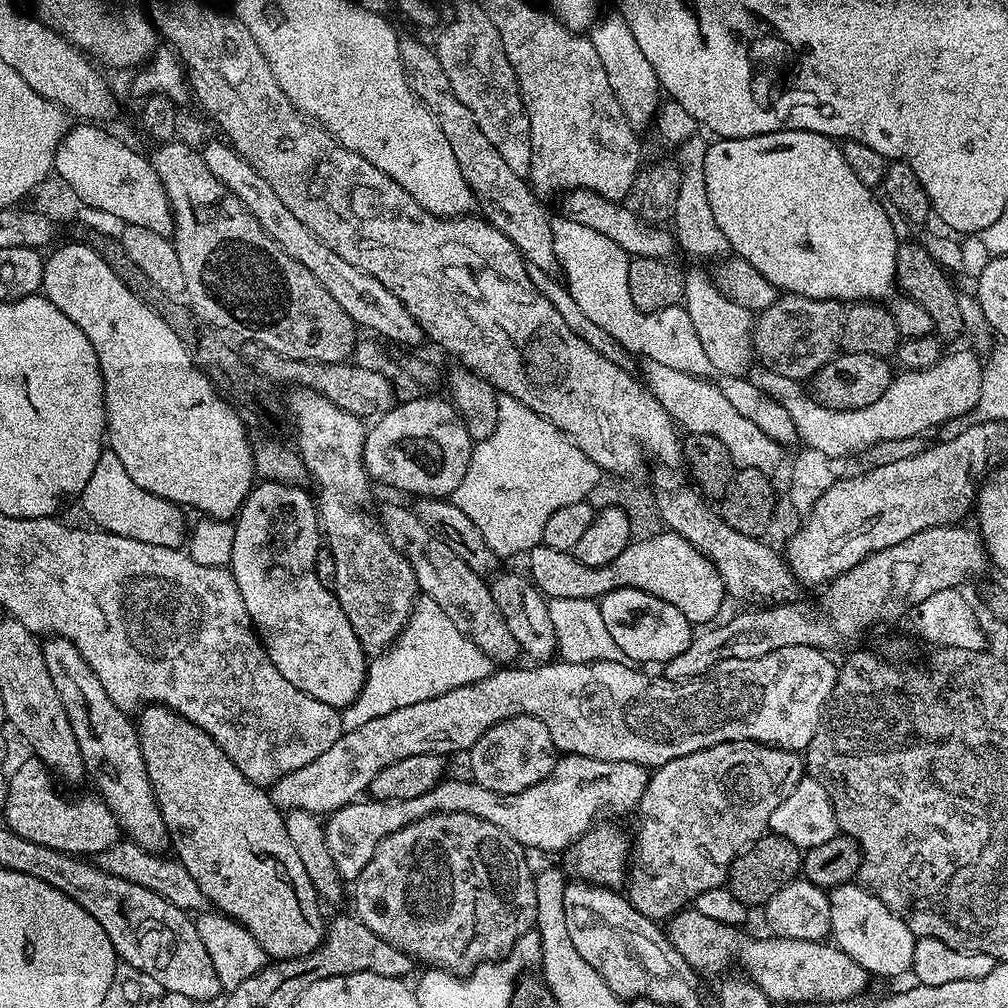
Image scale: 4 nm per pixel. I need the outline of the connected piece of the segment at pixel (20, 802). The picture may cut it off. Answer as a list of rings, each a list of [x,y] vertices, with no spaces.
[[[35,758],[27,759],[22,761],[13,772],[10,772],[8,797],[6,806],[2,810],[3,823],[7,824],[10,831],[30,842],[52,848],[55,852],[69,854],[88,854],[84,852],[99,854],[121,839],[122,829],[116,820],[116,815],[104,805],[104,801],[100,799],[99,795],[91,794],[92,796],[80,796],[77,800],[67,800],[66,797],[56,793],[56,788],[52,785],[53,773],[46,765]]]

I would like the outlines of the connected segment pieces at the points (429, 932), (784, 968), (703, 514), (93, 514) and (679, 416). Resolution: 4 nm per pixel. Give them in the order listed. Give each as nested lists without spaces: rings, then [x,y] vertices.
[[[435,812],[432,816],[410,822],[405,828],[382,838],[382,842],[376,847],[376,852],[372,856],[372,861],[360,871],[359,876],[355,877],[353,884],[356,885],[350,888],[350,896],[352,892],[352,900],[356,903],[354,915],[367,928],[374,930],[374,934],[378,934],[378,938],[390,942],[390,946],[397,948],[405,957],[413,956],[414,959],[428,964],[424,966],[431,966],[436,970],[460,970],[456,968],[471,970],[477,964],[495,961],[511,952],[518,937],[533,931],[536,922],[536,877],[534,868],[528,865],[528,860],[524,855],[526,855],[524,845],[519,844],[514,838],[510,838],[510,834],[506,830],[494,826],[494,822],[486,822],[474,814],[465,812],[462,814]]]
[[[689,906],[673,915],[666,924],[666,935],[668,941],[686,958],[686,962],[696,973],[704,972],[724,972],[731,964],[741,964],[745,968],[747,979],[757,984],[777,1005],[804,1004],[807,1000],[825,1000],[828,1004],[836,1004],[839,1000],[852,1000],[855,996],[860,996],[864,992],[864,987],[870,981],[870,973],[850,954],[846,954],[842,949],[837,948],[835,943],[821,942],[819,940],[784,940],[780,936],[764,934],[761,940],[755,940],[752,936],[747,936],[744,932],[739,932],[732,924],[723,924],[720,920],[715,920],[712,916],[707,916],[704,912],[699,912],[696,906]]]
[[[656,466],[653,470],[653,486],[660,486],[660,506],[664,509],[664,516],[667,516],[670,526],[667,531],[677,532],[679,536],[686,538],[688,542],[700,552],[712,557],[714,566],[718,570],[725,593],[736,600],[752,600],[755,596],[765,596],[768,602],[792,602],[797,599],[796,588],[798,581],[792,573],[792,567],[788,565],[787,559],[771,543],[763,544],[765,541],[759,536],[747,536],[738,534],[728,523],[720,517],[719,511],[712,508],[707,499],[691,483],[680,484],[680,478],[676,475],[677,469],[672,466]]]
[[[111,450],[101,452],[98,466],[94,466],[94,474],[90,474],[90,482],[86,482],[86,490],[82,490],[78,504],[84,507],[85,514],[93,520],[89,521],[97,529],[113,532],[122,538],[134,538],[134,542],[150,542],[154,546],[180,548],[185,543],[185,509],[166,498],[158,498],[158,494],[150,494],[150,490],[142,490],[142,486],[138,486],[138,482],[134,482],[134,478],[130,478],[130,474],[126,474],[126,466],[122,466],[122,462],[118,462],[118,454],[114,454]]]
[[[648,357],[639,361],[638,370],[639,373],[641,370],[648,390],[658,398],[677,425],[687,433],[711,434],[718,438],[734,459],[737,469],[756,469],[770,474],[779,466],[783,447],[763,434],[750,418],[743,417],[715,381],[674,370]]]

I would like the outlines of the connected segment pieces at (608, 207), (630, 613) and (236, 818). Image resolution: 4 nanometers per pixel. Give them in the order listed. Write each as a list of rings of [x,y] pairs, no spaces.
[[[574,188],[571,189],[563,195],[559,197],[560,200],[560,212],[559,215],[563,217],[565,220],[569,220],[570,222],[582,222],[582,226],[590,226],[590,230],[598,230],[598,234],[606,234],[606,238],[610,238],[610,242],[618,242],[618,246],[622,246],[622,250],[626,253],[628,253],[629,257],[635,258],[637,256],[649,256],[650,258],[658,258],[659,260],[666,260],[669,259],[673,254],[672,251],[677,251],[678,248],[678,241],[673,235],[671,231],[667,232],[667,227],[664,226],[653,226],[649,221],[642,219],[638,213],[632,211],[631,208],[625,206],[623,203],[617,202],[615,200],[607,200],[606,198],[602,198],[602,194],[594,194],[590,190],[582,190],[581,188]]]
[[[619,588],[599,597],[598,603],[610,638],[618,644],[628,662],[640,666],[662,666],[690,646],[694,625],[682,610],[670,606],[670,602],[662,602],[662,598],[654,598],[654,594],[646,594],[637,588]]]
[[[149,704],[139,713],[139,716],[135,725],[138,742],[142,746],[142,762],[146,762],[146,772],[150,774],[150,786],[154,790],[162,814],[162,822],[168,831],[171,851],[176,851],[173,852],[175,859],[179,860],[182,866],[186,866],[190,878],[194,878],[194,882],[198,882],[209,905],[217,904],[220,907],[217,909],[221,913],[232,917],[236,923],[246,928],[269,957],[289,960],[295,956],[309,956],[324,941],[326,919],[324,920],[323,914],[320,913],[322,901],[316,895],[314,886],[306,874],[306,866],[302,866],[302,858],[298,858],[298,850],[294,850],[294,842],[290,842],[290,834],[284,825],[285,813],[276,807],[271,795],[261,785],[250,782],[250,778],[246,778],[246,774],[242,774],[242,770],[238,770],[238,766],[234,766],[234,762],[230,762],[230,758],[220,749],[218,742],[214,742],[214,738],[210,738],[210,734],[206,734],[206,730],[194,726],[194,722],[182,718],[172,709],[164,707],[163,704]]]

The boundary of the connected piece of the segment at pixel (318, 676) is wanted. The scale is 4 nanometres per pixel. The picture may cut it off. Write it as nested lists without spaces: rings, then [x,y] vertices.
[[[265,480],[253,487],[234,520],[234,527],[232,529],[234,552],[232,553],[230,567],[234,574],[234,582],[238,582],[238,590],[242,590],[242,602],[246,602],[246,614],[250,614],[252,626],[255,628],[257,636],[260,637],[260,643],[264,645],[270,662],[274,662],[278,674],[282,674],[282,678],[286,678],[286,682],[290,682],[290,686],[298,686],[298,690],[310,694],[310,698],[318,698],[318,702],[326,702],[326,706],[343,710],[349,708],[358,698],[368,673],[370,660],[364,651],[364,647],[358,642],[358,634],[354,634],[354,626],[350,626],[350,618],[346,618],[335,591],[322,586],[322,582],[318,582],[316,555],[320,547],[322,547],[322,529],[320,527],[317,501],[313,497],[312,500],[308,497],[306,489],[307,487],[299,484],[280,484],[277,480]]]

